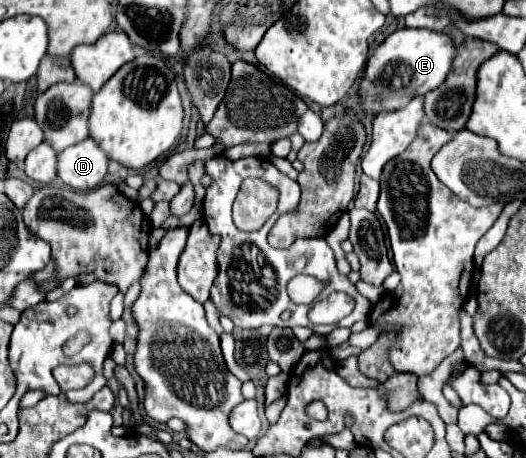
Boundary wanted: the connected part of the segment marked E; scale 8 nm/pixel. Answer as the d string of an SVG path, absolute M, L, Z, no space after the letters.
M399 29L391 33L367 61L365 77L361 81L363 109L369 113L379 113L387 109L401 109L415 95L425 95L427 91L439 87L451 65L455 61L455 43L443 31L431 29Z

